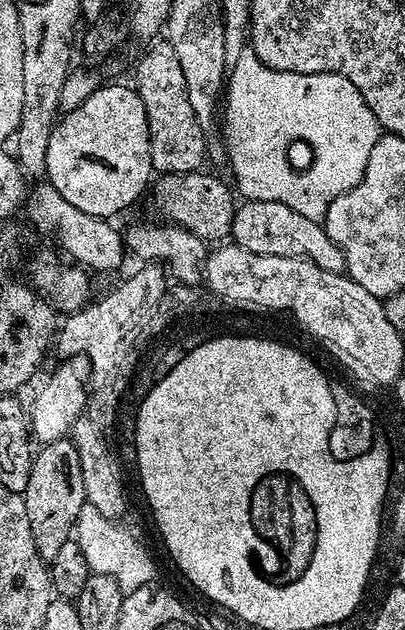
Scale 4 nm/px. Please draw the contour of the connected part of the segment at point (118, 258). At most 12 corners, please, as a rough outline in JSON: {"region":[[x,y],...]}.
{"region":[[39,182],[27,216],[76,265],[111,272],[125,240],[110,219]]}

